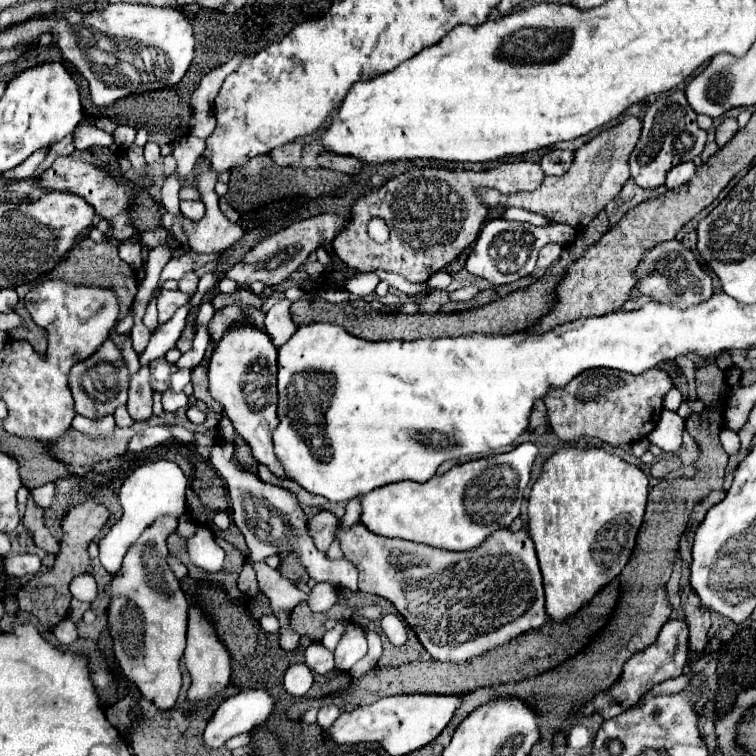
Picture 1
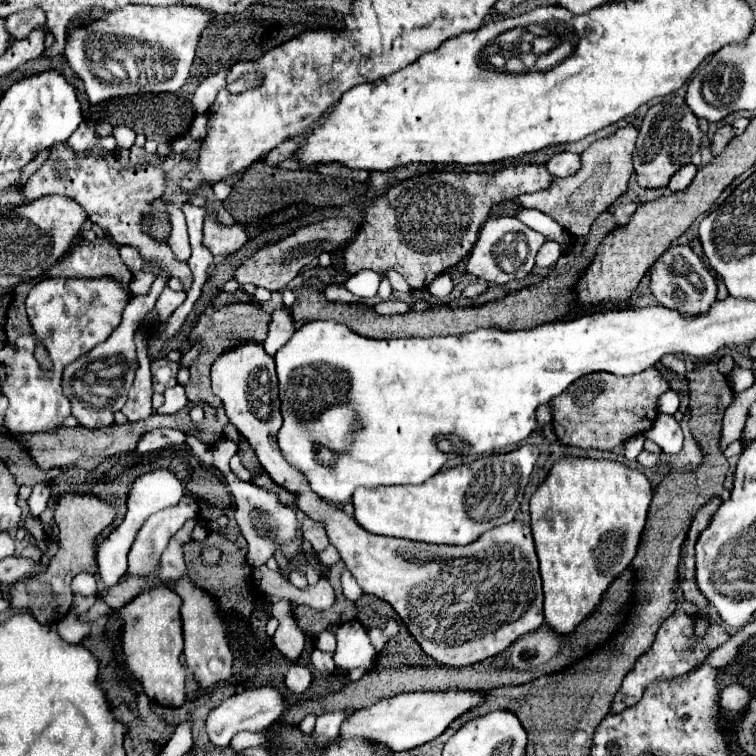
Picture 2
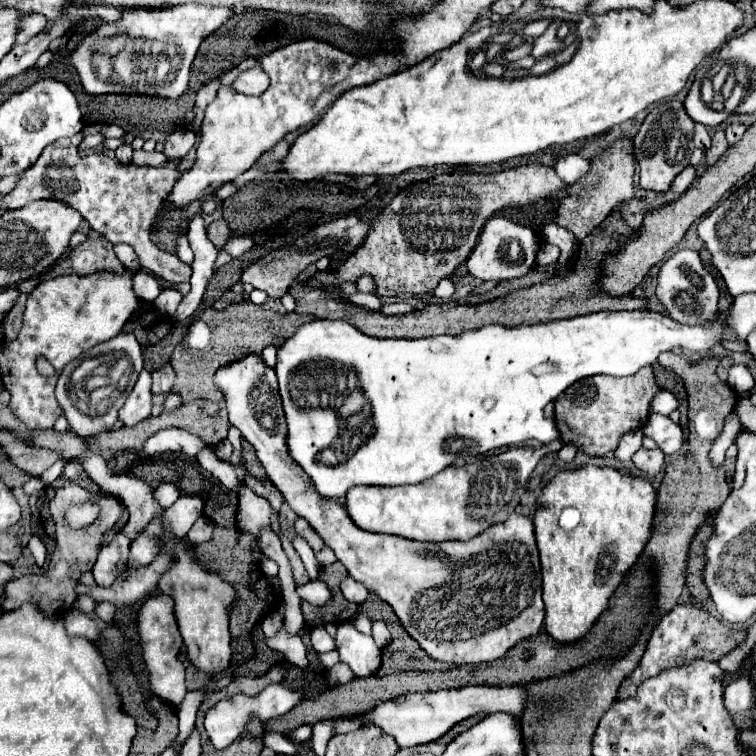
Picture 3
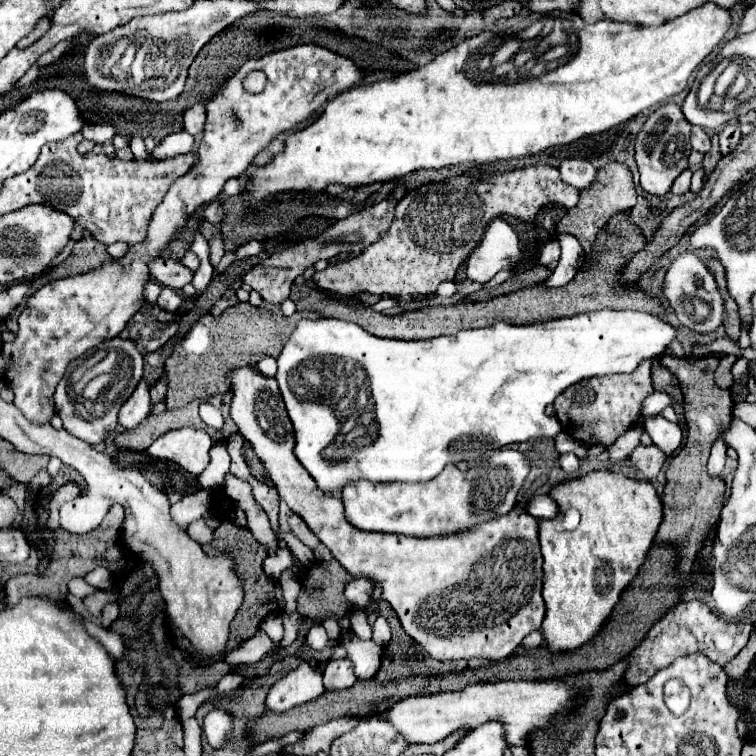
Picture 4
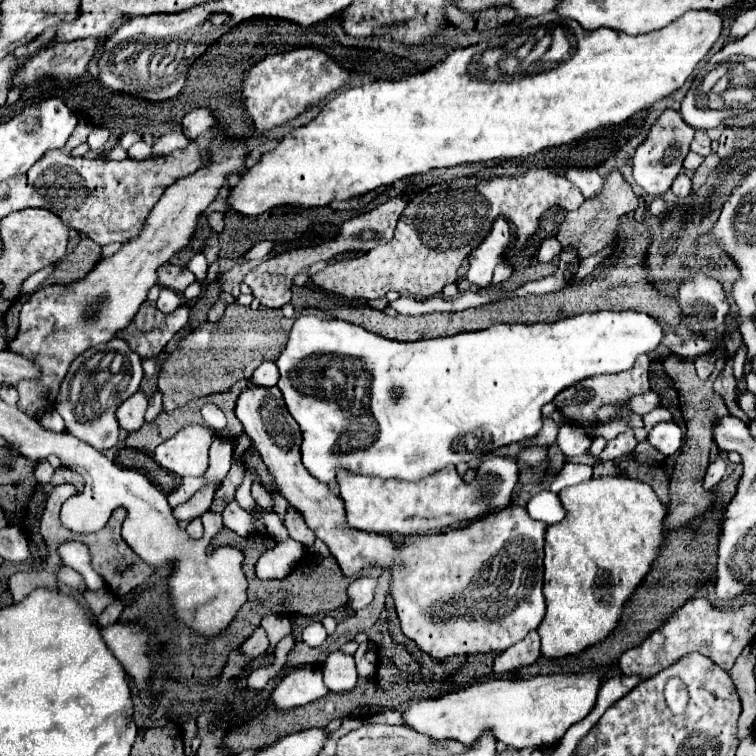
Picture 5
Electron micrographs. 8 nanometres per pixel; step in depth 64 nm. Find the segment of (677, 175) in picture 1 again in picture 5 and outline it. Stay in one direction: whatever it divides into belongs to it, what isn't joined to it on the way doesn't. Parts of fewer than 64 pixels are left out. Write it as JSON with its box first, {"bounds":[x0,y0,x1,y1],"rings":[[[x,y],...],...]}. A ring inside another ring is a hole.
{"bounds":[672,172,692,198],"rings":[[[682,172],[682,174],[678,176],[678,180],[672,184],[672,192],[674,192],[676,196],[684,198],[684,196],[690,194],[690,190],[692,190],[692,180],[690,180],[690,176],[686,176],[686,174]]]}

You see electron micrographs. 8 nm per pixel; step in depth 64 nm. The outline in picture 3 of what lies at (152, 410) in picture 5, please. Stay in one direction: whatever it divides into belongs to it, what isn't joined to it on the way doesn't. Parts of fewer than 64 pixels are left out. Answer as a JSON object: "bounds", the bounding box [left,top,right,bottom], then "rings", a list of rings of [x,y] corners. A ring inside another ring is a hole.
{"bounds":[152,366,174,394],"rings":[[[162,366],[160,370],[154,370],[152,372],[152,392],[154,394],[166,394],[170,392],[170,386],[174,386],[174,372],[172,372],[172,366]]]}

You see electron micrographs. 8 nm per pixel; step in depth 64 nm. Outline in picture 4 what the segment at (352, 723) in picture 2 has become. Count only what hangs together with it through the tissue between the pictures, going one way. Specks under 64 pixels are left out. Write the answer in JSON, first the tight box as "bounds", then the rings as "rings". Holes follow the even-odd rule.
{"bounds":[378,680,578,746],"rings":[[[558,680],[544,682],[482,682],[466,686],[458,692],[438,692],[438,694],[418,694],[408,696],[392,708],[388,708],[378,718],[386,724],[392,724],[408,744],[434,744],[444,740],[458,728],[476,728],[488,720],[504,722],[508,744],[526,746],[528,734],[538,726],[546,728],[550,718],[558,712],[572,708],[578,702],[578,696]]]}

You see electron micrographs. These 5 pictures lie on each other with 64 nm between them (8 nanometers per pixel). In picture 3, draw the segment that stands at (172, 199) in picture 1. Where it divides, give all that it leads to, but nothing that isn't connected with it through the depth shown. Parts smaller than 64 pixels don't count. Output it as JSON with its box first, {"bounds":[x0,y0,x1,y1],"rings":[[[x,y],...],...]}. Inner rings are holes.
{"bounds":[176,232,194,264],"rings":[[[178,232],[178,236],[176,236],[176,254],[186,264],[190,264],[194,260],[194,254],[192,254],[190,244],[186,240],[186,232]]]}

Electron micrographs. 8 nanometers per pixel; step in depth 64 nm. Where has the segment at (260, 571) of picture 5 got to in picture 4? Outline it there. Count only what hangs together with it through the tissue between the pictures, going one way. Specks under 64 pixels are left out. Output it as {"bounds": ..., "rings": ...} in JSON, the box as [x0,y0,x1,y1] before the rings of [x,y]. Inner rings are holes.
{"bounds":[262,550,290,581],"rings":[[[278,550],[276,556],[267,556],[262,563],[264,573],[274,581],[279,580],[284,568],[290,568],[290,552],[288,550],[284,550],[284,554],[282,554],[282,550]]]}

